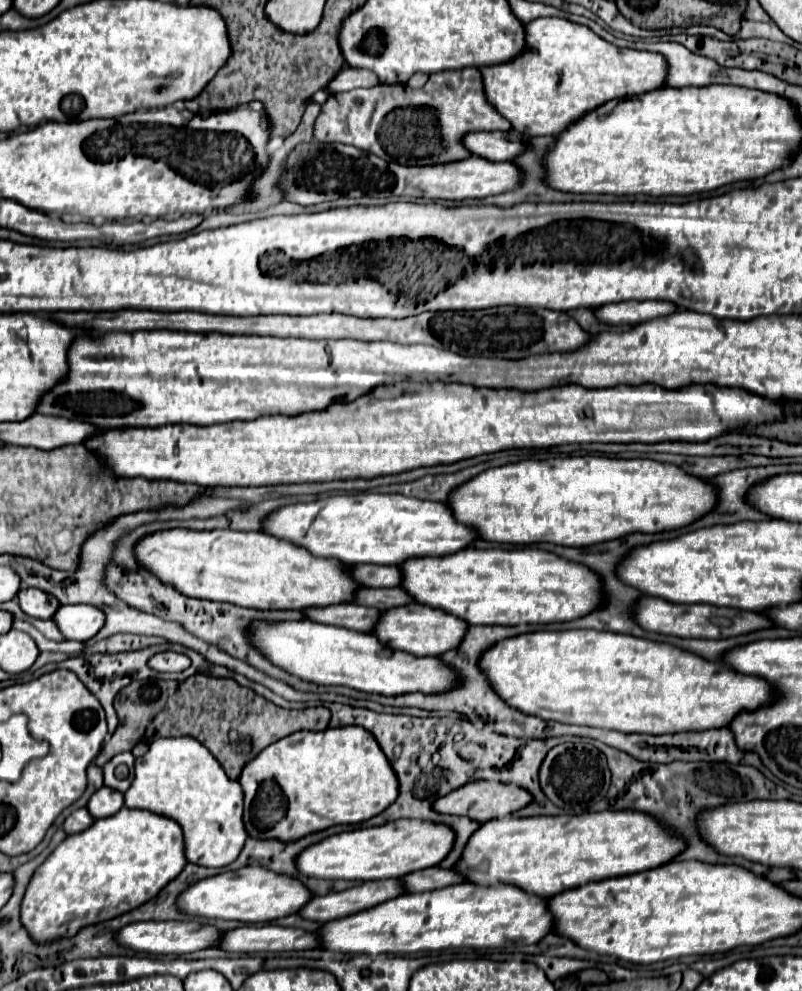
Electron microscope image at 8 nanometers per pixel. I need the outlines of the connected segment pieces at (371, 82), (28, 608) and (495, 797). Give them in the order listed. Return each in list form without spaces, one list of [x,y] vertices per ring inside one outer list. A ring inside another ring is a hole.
[[[341,69],[335,79],[327,85],[329,93],[341,93],[341,91],[351,91],[351,89],[357,89],[357,87],[375,87],[379,85],[379,77],[369,71],[369,69]]]
[[[35,587],[21,589],[19,603],[27,615],[39,617],[39,619],[51,619],[55,615],[55,611],[61,607],[61,603],[57,599],[53,599],[51,593],[35,589]]]
[[[479,779],[479,781],[471,781],[455,791],[451,791],[449,795],[445,795],[443,799],[435,801],[435,809],[439,813],[449,813],[449,815],[467,815],[479,823],[491,821],[491,819],[503,819],[505,815],[523,809],[525,805],[529,805],[533,801],[529,791],[523,791],[523,787],[515,787],[513,783],[499,783],[495,779]]]

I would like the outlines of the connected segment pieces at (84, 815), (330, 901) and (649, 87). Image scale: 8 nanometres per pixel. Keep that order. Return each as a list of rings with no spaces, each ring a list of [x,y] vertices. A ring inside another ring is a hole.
[[[77,809],[77,811],[73,811],[73,813],[65,819],[63,831],[65,831],[67,835],[81,833],[81,831],[85,831],[91,823],[93,823],[93,817],[89,815],[89,811],[87,811],[87,809]]]
[[[379,879],[371,883],[361,883],[341,893],[315,897],[301,909],[299,915],[303,915],[305,919],[327,923],[331,919],[343,919],[347,915],[365,911],[367,907],[375,907],[379,903],[385,903],[387,899],[395,899],[405,893],[407,891],[401,879]]]
[[[559,17],[533,19],[529,23],[523,23],[523,29],[527,29],[527,47],[523,49],[523,55],[519,55],[519,59],[511,59],[511,63],[501,63],[499,67],[479,69],[485,83],[485,95],[489,97],[487,103],[491,103],[491,107],[495,107],[495,111],[499,111],[521,135],[557,137],[569,123],[603,105],[605,101],[641,95],[663,87],[667,63],[659,53],[619,49],[595,35],[589,27]]]

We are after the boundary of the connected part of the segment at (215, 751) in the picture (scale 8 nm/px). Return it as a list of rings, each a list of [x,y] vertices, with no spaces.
[[[191,675],[189,679],[181,681],[173,699],[177,703],[169,703],[167,709],[163,709],[155,719],[153,719],[153,727],[155,727],[155,737],[179,737],[179,735],[191,735],[193,739],[199,739],[199,743],[203,743],[211,755],[219,761],[219,765],[225,769],[225,773],[229,775],[229,779],[237,779],[241,775],[241,769],[245,767],[245,763],[249,763],[251,759],[255,759],[267,745],[295,733],[295,731],[323,731],[329,727],[329,717],[331,713],[325,707],[313,707],[313,709],[299,709],[299,711],[289,711],[289,709],[281,709],[277,705],[273,705],[271,701],[267,701],[265,697],[257,695],[253,689],[249,687],[241,687],[237,681],[233,679],[225,679],[225,677],[209,677],[209,675]]]

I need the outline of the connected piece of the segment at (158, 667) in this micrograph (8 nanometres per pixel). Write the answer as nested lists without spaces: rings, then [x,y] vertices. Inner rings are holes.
[[[173,651],[157,653],[149,659],[149,667],[155,671],[183,671],[191,665],[187,655]]]

